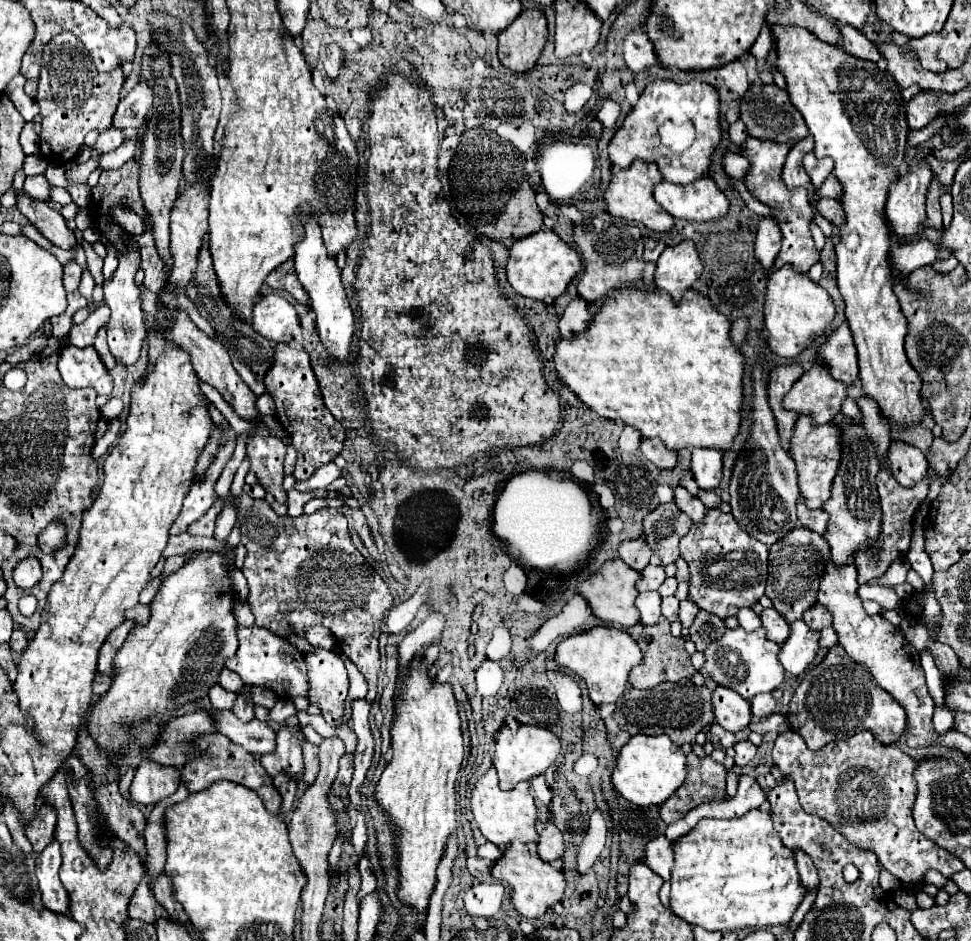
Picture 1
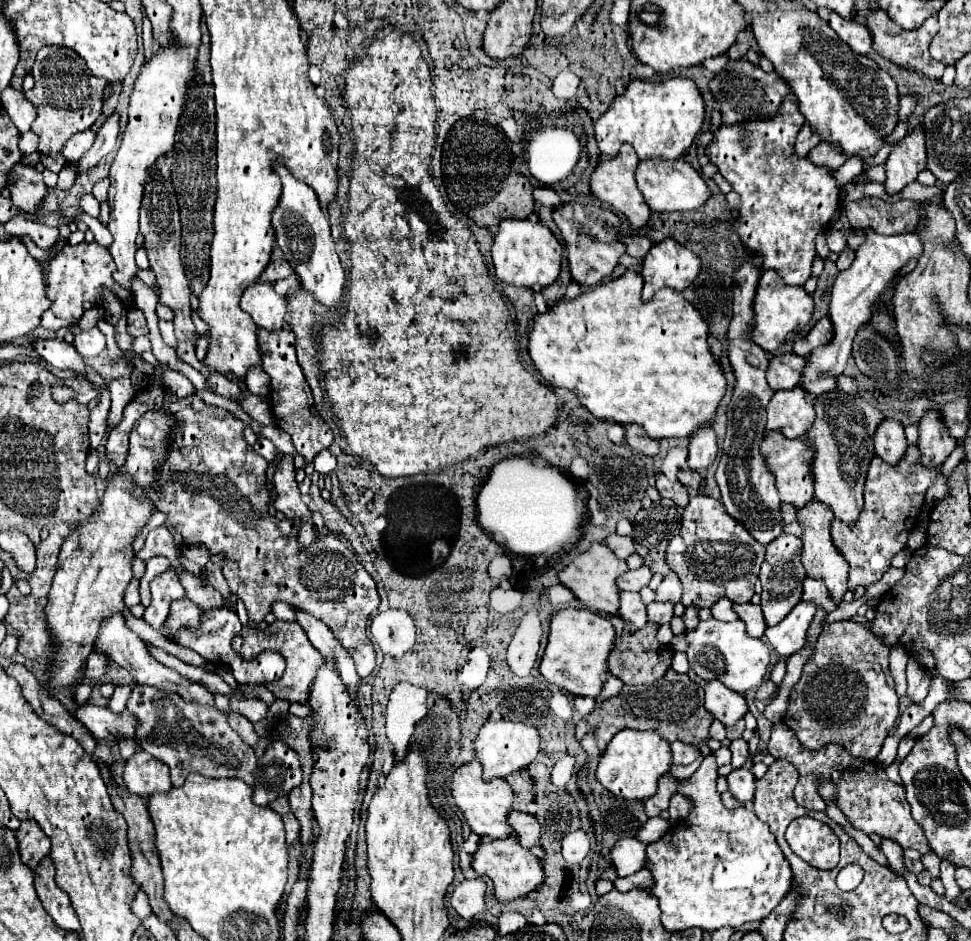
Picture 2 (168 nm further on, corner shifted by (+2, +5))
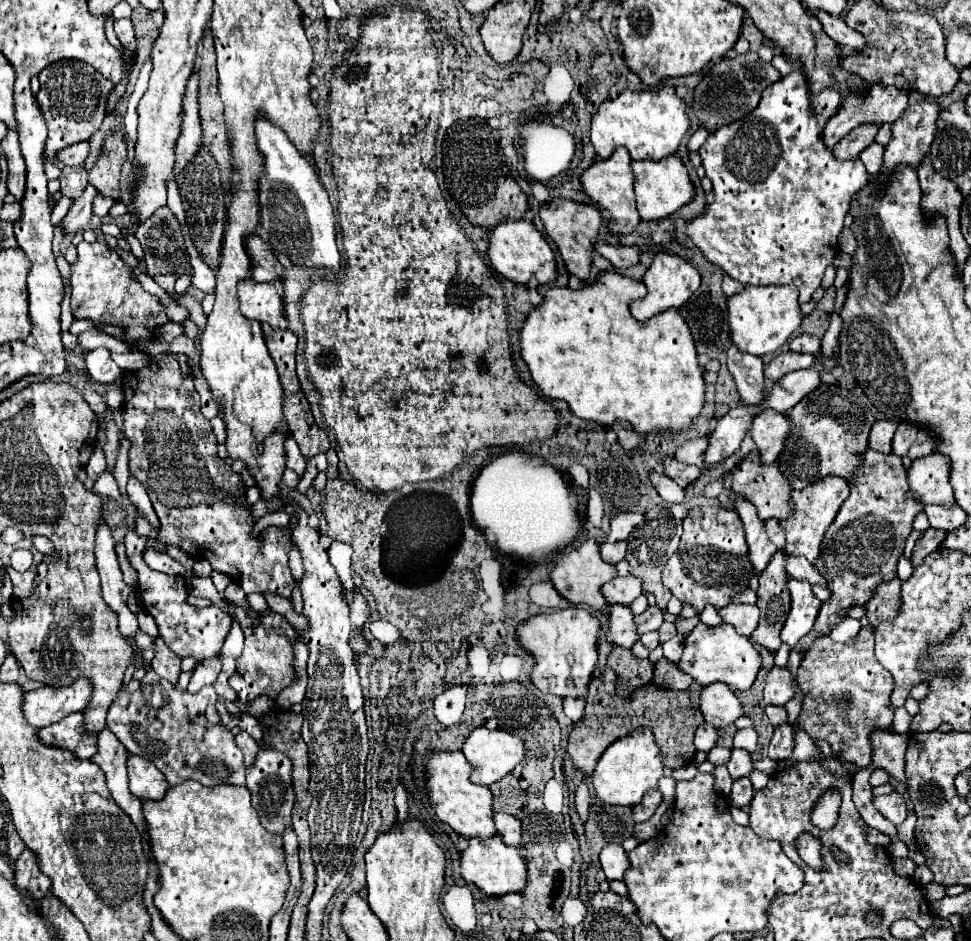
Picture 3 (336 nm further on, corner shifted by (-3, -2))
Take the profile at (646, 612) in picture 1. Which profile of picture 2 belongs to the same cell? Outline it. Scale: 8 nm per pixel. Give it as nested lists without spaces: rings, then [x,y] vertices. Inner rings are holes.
[[[620,592],[620,618],[626,622],[632,622],[636,628],[642,628],[648,622],[646,616],[646,606],[640,600],[638,592]]]

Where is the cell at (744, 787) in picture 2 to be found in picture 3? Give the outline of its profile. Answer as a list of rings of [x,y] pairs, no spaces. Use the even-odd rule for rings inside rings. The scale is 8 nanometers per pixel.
[[[741,777],[741,779],[737,779],[733,783],[729,803],[735,805],[735,807],[747,807],[751,803],[751,799],[753,799],[753,793],[755,793],[755,789],[753,789],[749,777]]]

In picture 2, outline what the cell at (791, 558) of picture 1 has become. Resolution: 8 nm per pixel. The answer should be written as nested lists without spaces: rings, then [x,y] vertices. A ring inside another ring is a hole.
[[[782,534],[774,542],[766,546],[766,556],[760,568],[760,582],[762,582],[762,614],[766,620],[766,626],[776,626],[802,598],[802,578],[806,576],[804,566],[800,562],[800,546],[802,540],[796,536]]]

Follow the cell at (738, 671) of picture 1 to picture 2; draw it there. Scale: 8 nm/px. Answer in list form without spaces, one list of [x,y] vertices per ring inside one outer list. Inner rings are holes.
[[[708,618],[700,622],[694,630],[686,630],[686,656],[690,662],[690,668],[702,678],[702,680],[720,680],[730,690],[736,690],[744,694],[746,690],[758,688],[762,680],[768,674],[770,668],[770,648],[760,640],[752,638],[744,630],[744,622],[720,622],[714,618]]]

